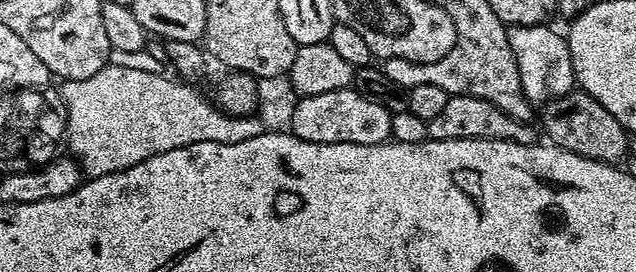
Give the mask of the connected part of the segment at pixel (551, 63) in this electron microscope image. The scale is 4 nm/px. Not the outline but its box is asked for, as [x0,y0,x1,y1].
[509,25,575,108]

